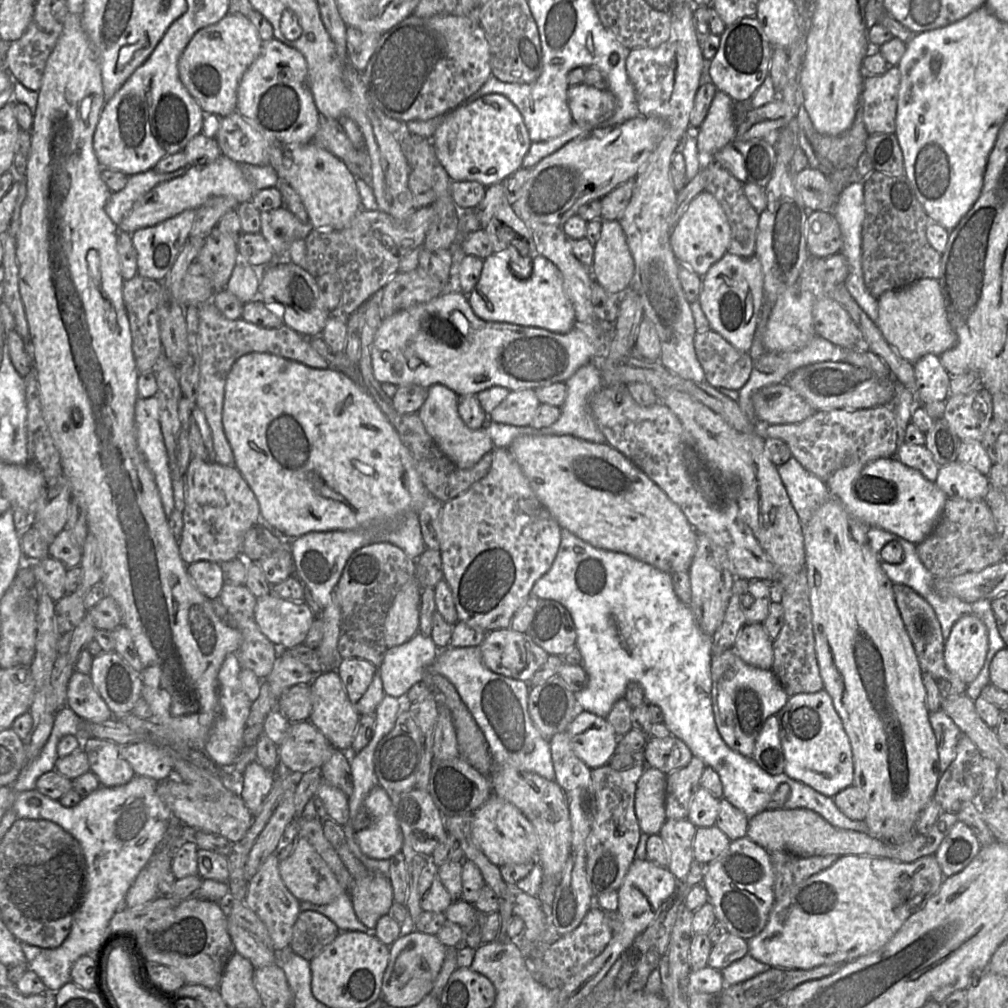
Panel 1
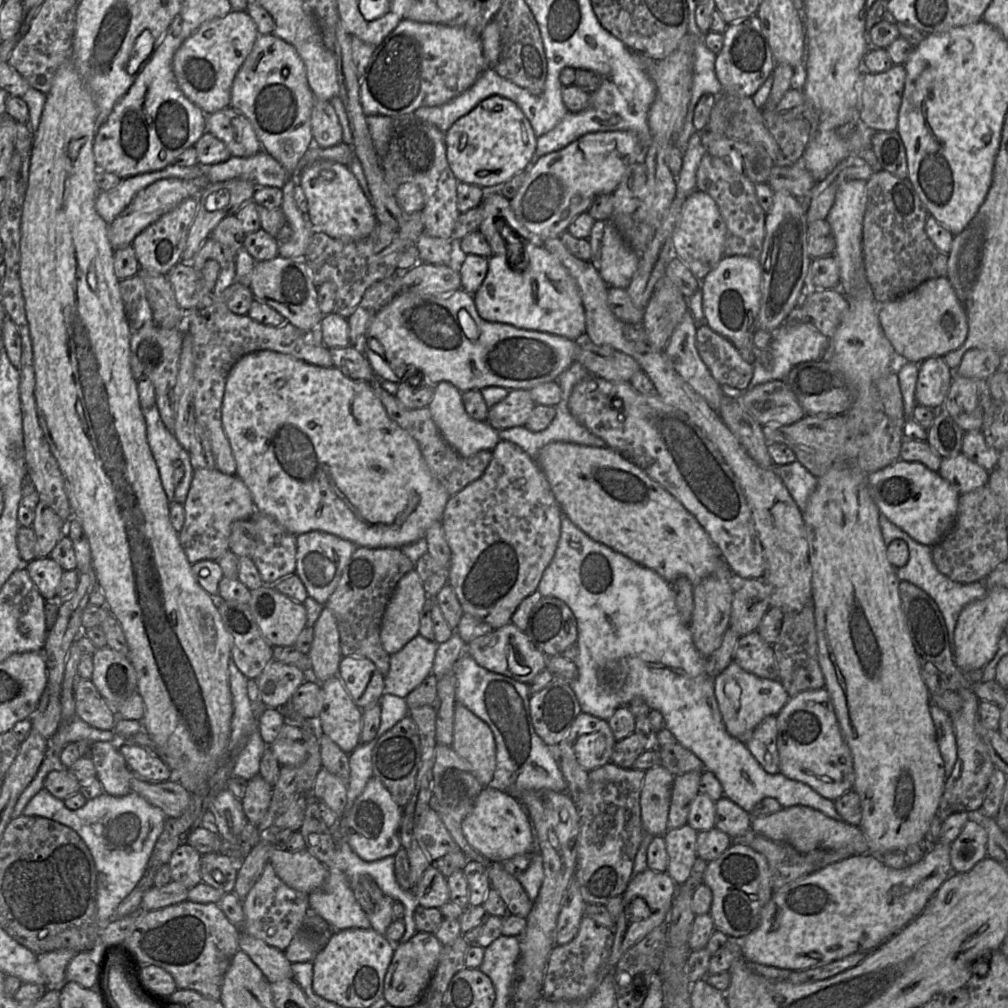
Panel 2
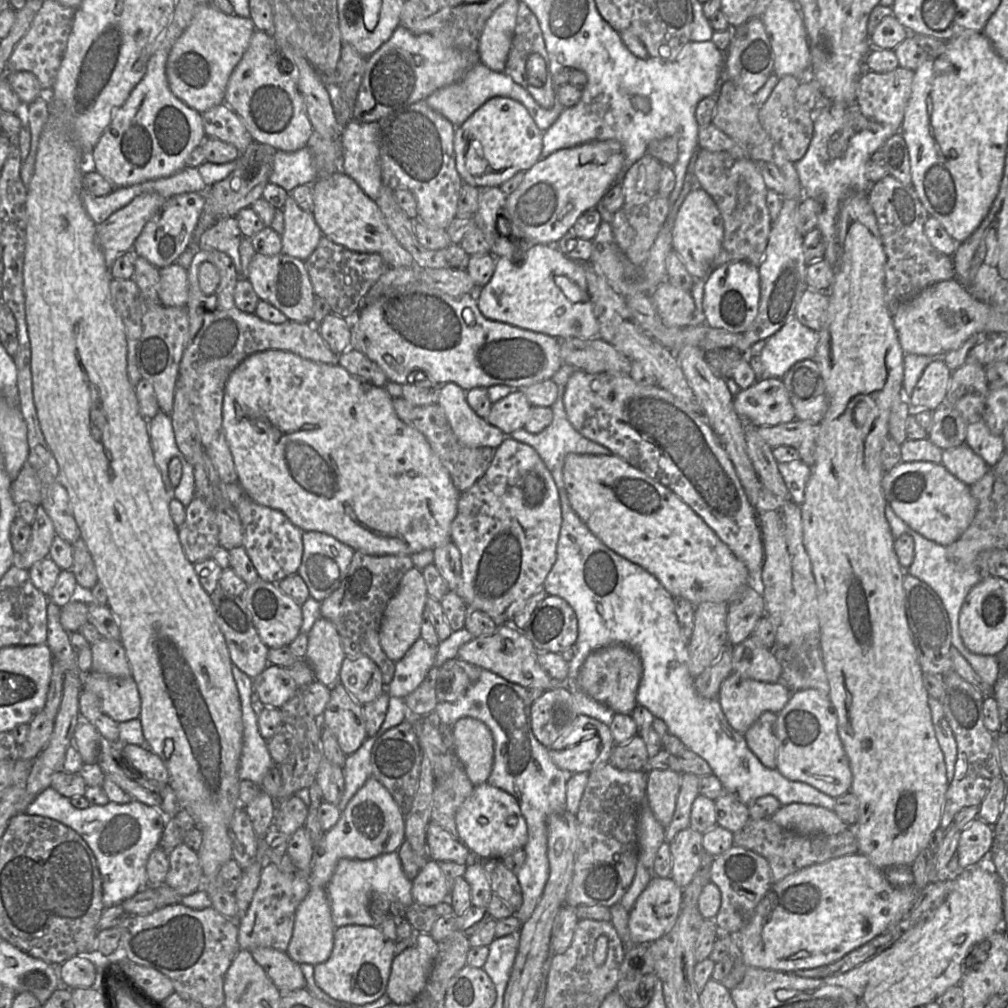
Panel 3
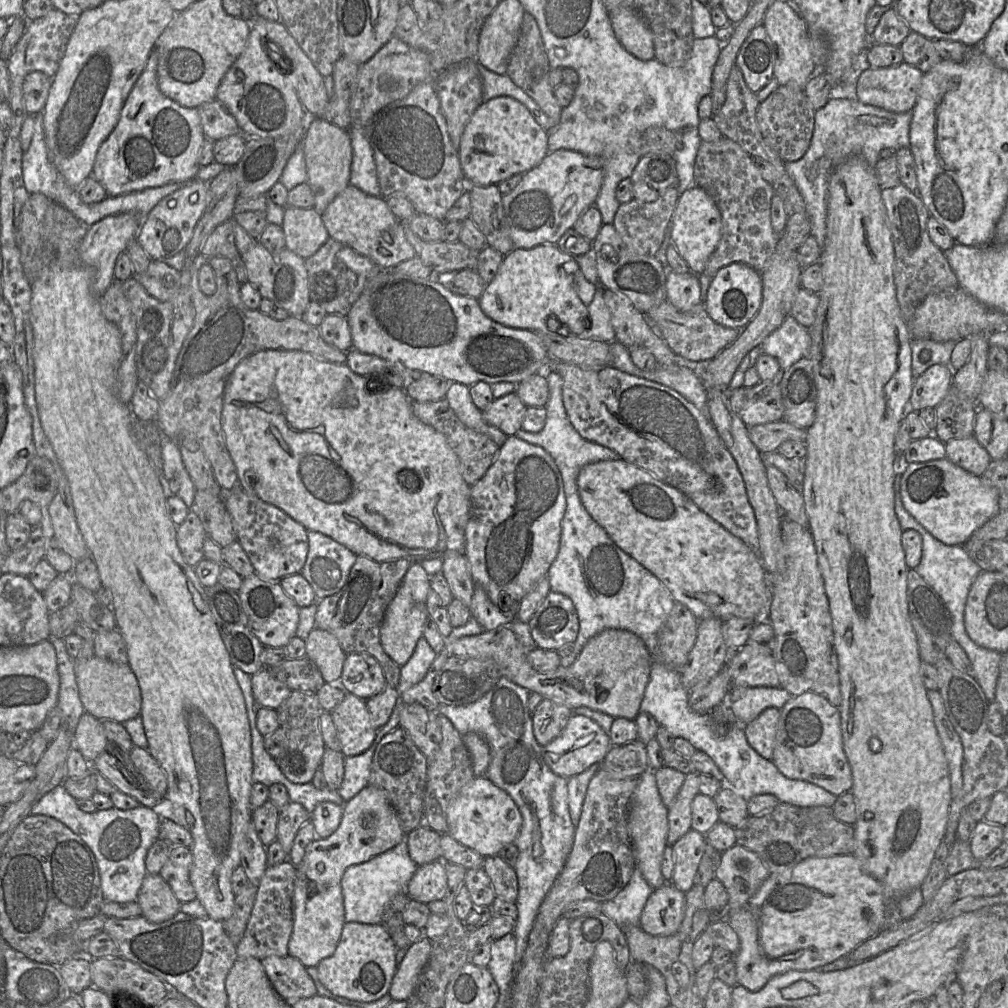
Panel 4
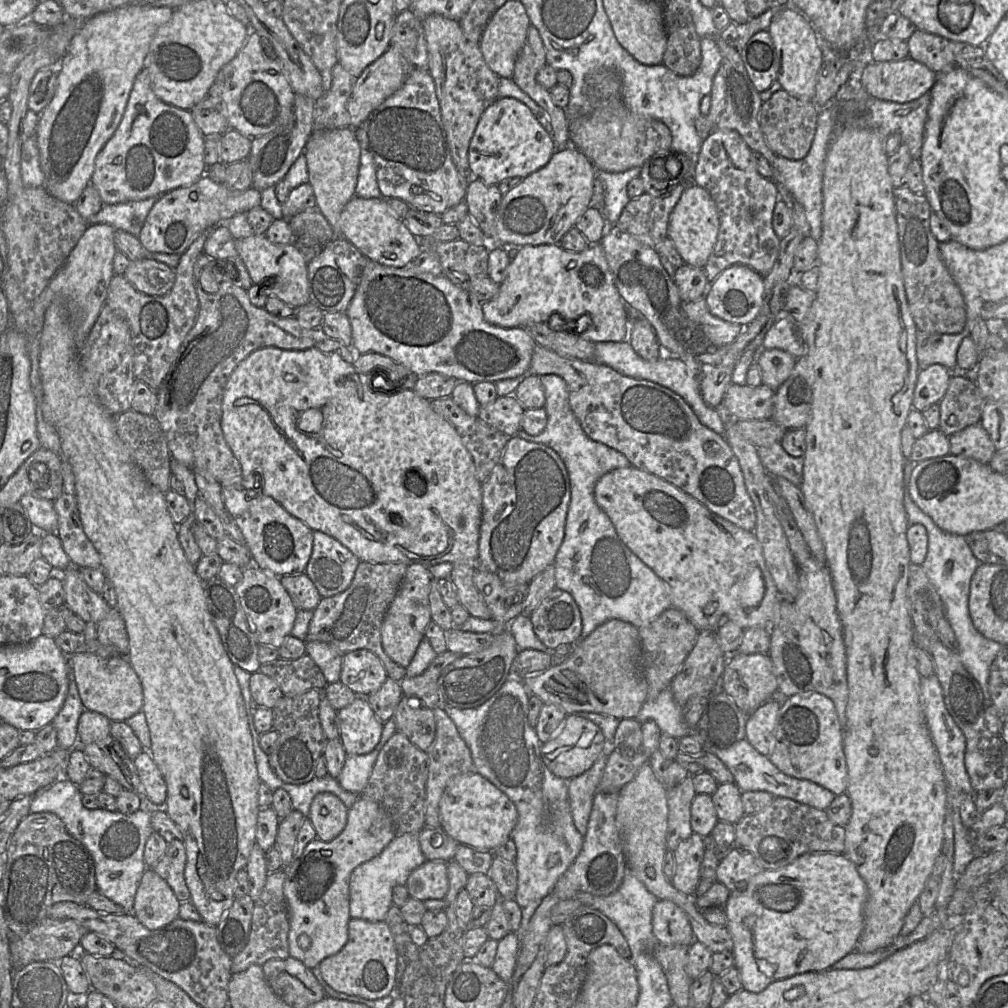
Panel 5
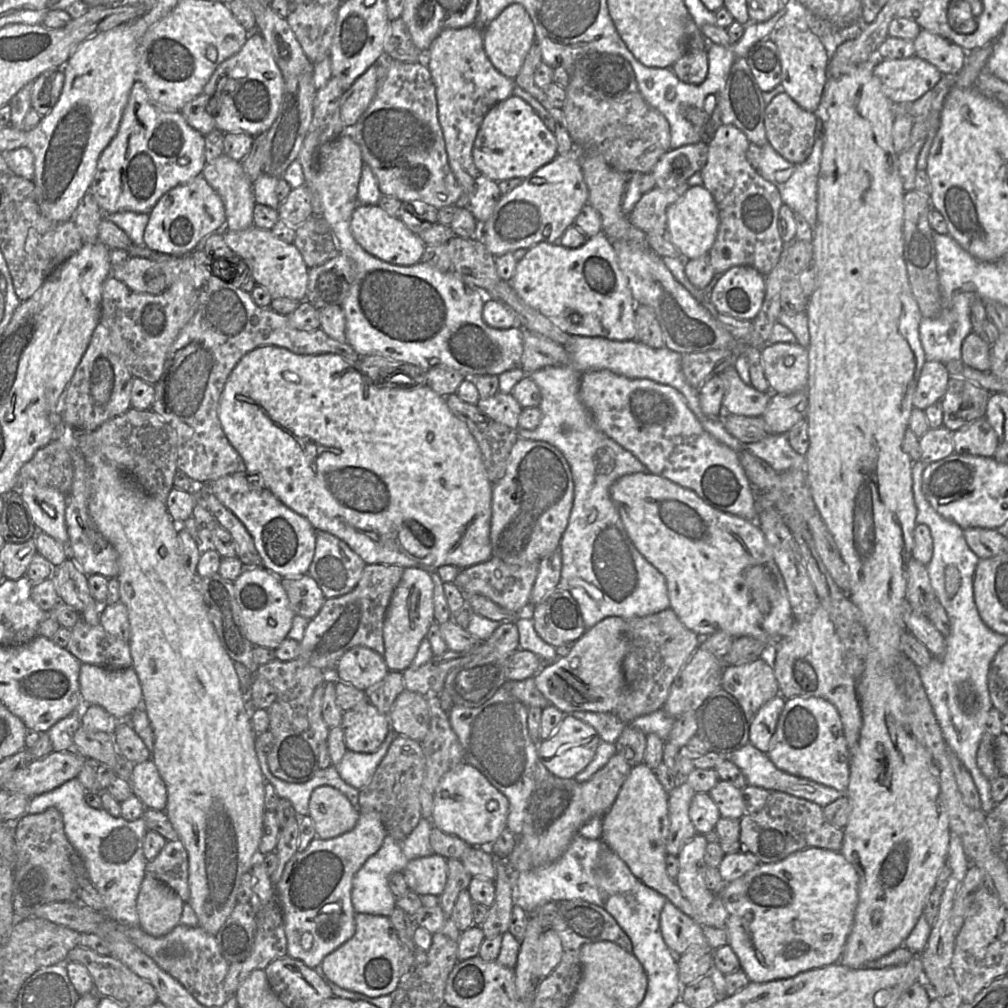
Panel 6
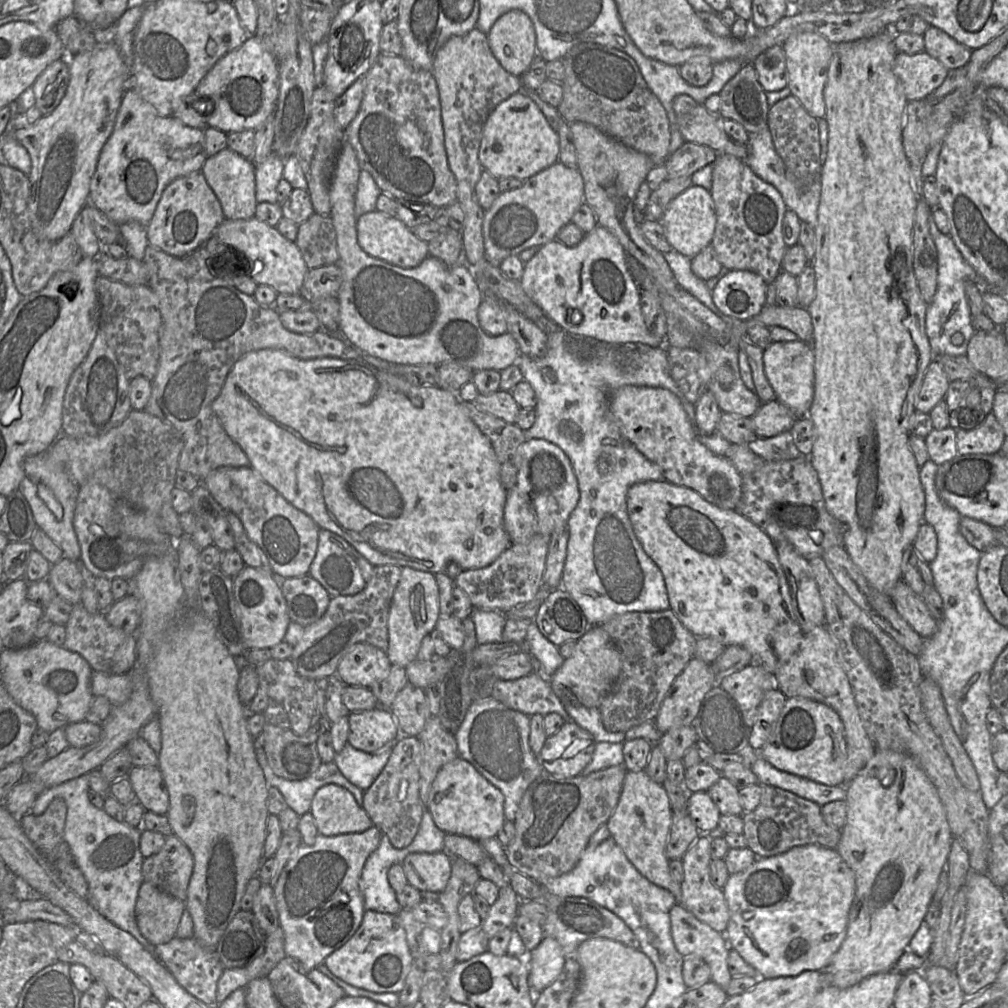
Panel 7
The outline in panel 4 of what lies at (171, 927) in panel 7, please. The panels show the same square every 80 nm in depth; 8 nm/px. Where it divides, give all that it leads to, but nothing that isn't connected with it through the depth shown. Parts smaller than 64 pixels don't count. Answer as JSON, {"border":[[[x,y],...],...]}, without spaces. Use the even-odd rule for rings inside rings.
{"border":[[[146,874],[138,892],[141,915],[153,923],[162,923],[180,911],[180,901],[159,874]]]}

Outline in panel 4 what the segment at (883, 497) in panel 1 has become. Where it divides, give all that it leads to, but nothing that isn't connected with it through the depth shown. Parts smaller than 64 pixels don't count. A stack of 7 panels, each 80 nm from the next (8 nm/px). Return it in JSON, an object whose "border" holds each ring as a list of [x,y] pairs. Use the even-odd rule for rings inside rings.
{"border":[[[947,458],[908,464],[900,476],[900,496],[905,510],[948,546],[963,545],[999,510],[997,490]]]}

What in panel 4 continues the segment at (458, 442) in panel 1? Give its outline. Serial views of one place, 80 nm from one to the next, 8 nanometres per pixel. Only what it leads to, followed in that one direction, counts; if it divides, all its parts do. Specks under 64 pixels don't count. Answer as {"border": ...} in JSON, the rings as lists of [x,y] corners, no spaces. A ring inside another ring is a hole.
{"border":[[[453,382],[449,385],[445,399],[459,420],[468,428],[487,435],[498,446],[502,446],[507,438],[501,430],[485,422],[481,411],[475,406],[470,395],[470,387]]]}

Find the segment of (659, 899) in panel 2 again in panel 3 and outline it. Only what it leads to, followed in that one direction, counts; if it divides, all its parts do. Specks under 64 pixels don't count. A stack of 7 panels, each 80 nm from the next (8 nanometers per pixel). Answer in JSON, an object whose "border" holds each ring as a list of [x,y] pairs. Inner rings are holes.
{"border":[[[653,875],[646,889],[638,897],[629,912],[629,944],[651,944],[668,933],[675,925],[682,910],[683,889],[670,877],[660,878]]]}

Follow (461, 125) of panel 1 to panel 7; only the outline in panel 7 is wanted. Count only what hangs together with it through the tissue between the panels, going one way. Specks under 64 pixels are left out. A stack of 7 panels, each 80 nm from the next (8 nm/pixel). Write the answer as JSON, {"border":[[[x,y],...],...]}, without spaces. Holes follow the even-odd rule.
{"border":[[[523,91],[502,101],[489,114],[482,130],[478,159],[483,170],[497,180],[516,178],[526,181],[559,160],[559,136],[545,116]]]}

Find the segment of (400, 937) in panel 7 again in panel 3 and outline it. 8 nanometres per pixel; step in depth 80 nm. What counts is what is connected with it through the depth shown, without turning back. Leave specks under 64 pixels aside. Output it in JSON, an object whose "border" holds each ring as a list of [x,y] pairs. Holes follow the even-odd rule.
{"border":[[[346,925],[336,928],[332,953],[328,960],[314,966],[314,980],[317,986],[333,999],[355,1005],[372,1003],[386,992],[394,952],[395,942],[388,939],[379,927]]]}

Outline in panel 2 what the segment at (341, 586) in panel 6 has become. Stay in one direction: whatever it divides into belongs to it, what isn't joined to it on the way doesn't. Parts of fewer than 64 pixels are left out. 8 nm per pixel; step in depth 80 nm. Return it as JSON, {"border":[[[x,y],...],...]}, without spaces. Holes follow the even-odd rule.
{"border":[[[310,531],[297,536],[296,572],[308,596],[323,606],[335,591],[344,568],[358,546],[336,535],[323,531]]]}

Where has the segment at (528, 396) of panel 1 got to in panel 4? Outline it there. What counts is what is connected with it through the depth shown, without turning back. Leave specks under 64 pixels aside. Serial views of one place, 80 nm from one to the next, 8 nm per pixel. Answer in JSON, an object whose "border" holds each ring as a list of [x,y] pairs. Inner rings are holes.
{"border":[[[515,391],[501,398],[494,399],[487,409],[482,411],[485,422],[512,436],[522,428],[527,406]]]}

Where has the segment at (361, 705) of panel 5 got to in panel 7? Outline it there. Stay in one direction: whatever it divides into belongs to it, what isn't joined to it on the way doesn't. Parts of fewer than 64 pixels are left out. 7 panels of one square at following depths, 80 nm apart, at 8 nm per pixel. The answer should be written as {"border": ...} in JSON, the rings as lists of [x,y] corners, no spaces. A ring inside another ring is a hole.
{"border":[[[387,708],[351,712],[348,720],[348,743],[366,753],[375,753],[386,744],[397,742],[403,734]]]}

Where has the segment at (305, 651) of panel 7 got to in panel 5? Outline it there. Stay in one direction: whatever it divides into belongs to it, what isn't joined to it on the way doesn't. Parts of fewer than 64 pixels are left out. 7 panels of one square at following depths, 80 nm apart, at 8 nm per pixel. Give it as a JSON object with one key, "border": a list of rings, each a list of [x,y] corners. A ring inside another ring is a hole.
{"border":[[[360,561],[350,586],[337,595],[322,598],[313,611],[307,641],[321,641],[342,654],[367,649],[382,661],[388,677],[402,681],[406,669],[394,662],[382,646],[381,630],[386,613],[396,597],[408,565],[405,563],[373,564]]]}

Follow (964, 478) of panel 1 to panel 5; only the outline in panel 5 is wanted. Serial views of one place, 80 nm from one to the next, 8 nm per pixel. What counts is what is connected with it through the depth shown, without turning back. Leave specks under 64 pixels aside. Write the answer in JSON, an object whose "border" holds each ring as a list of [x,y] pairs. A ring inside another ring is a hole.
{"border":[[[980,423],[971,425],[949,437],[950,454],[988,464],[996,449]]]}

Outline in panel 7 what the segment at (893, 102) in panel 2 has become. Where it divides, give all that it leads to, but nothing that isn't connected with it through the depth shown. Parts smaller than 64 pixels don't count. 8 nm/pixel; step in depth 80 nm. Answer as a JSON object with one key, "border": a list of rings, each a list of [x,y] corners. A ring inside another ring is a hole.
{"border":[[[925,51],[908,55],[898,52],[893,73],[908,101],[928,98],[945,80],[949,70]]]}

